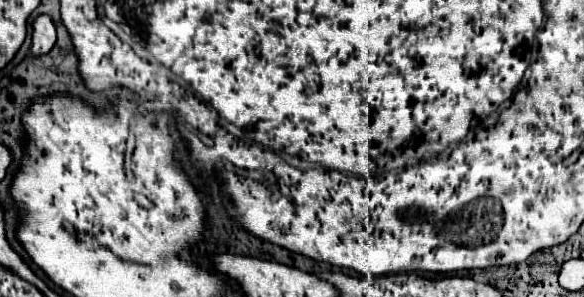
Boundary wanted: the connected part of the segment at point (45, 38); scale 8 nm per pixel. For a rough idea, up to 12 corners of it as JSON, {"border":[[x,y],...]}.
{"border":[[38,16],[32,32],[32,56],[44,56],[56,42],[50,16]]}

